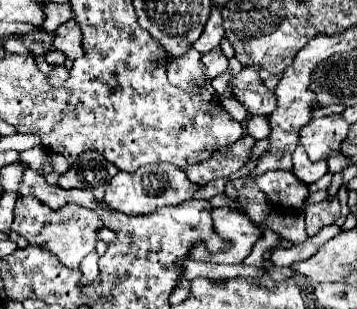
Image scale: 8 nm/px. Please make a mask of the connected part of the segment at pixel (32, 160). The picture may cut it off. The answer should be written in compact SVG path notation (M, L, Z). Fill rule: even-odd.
M36 146L32 149L25 150L21 152L21 155L19 155L19 159L27 163L29 167L39 174L42 173L42 162L44 159L47 158L47 151L43 146Z

